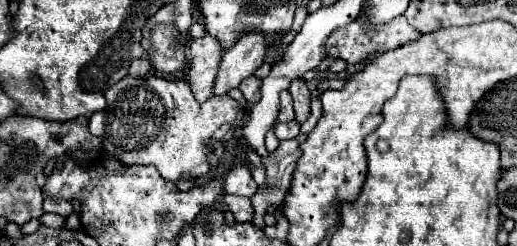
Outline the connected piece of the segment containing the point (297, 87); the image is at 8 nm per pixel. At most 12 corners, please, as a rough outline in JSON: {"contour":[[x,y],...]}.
{"contour":[[293,79],[289,93],[295,101],[295,119],[303,123],[309,117],[307,81]]}

